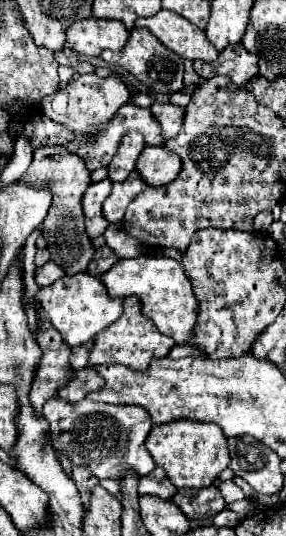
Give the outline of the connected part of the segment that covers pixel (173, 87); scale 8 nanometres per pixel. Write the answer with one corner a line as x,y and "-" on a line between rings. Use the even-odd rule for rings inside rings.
133,28
131,36
121,52
111,52
105,50
103,60
115,66
121,66
123,70
131,72
139,82
143,82
151,92
161,92
161,94
173,94
183,90
183,58
165,48
149,30
145,28

